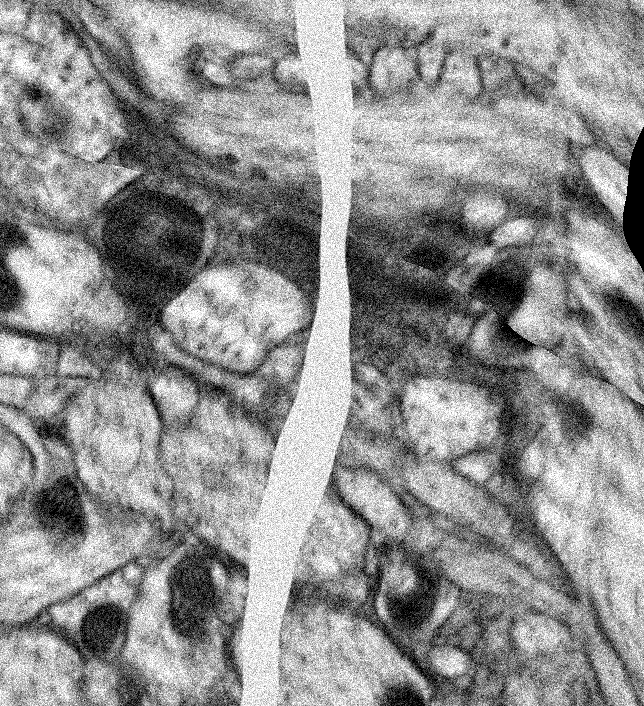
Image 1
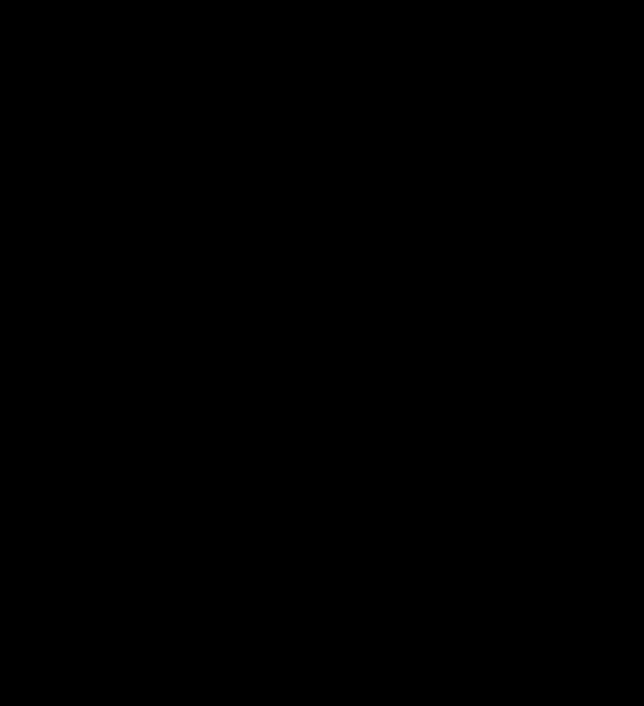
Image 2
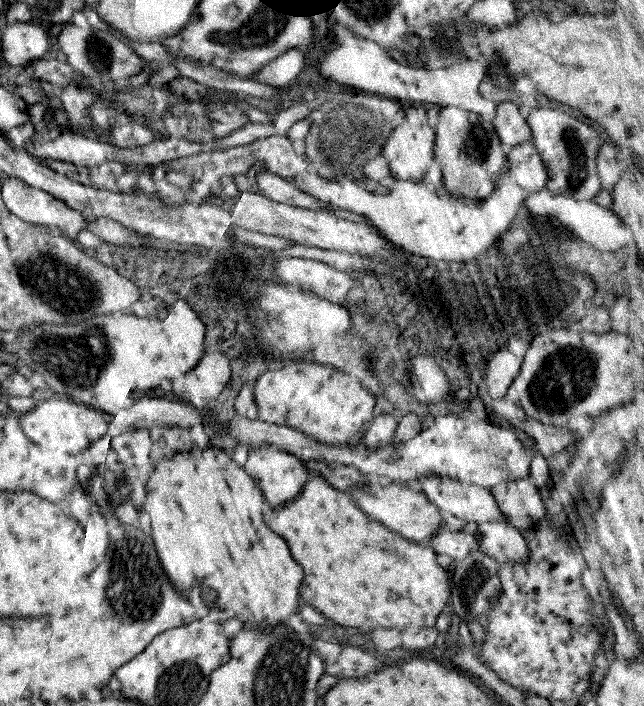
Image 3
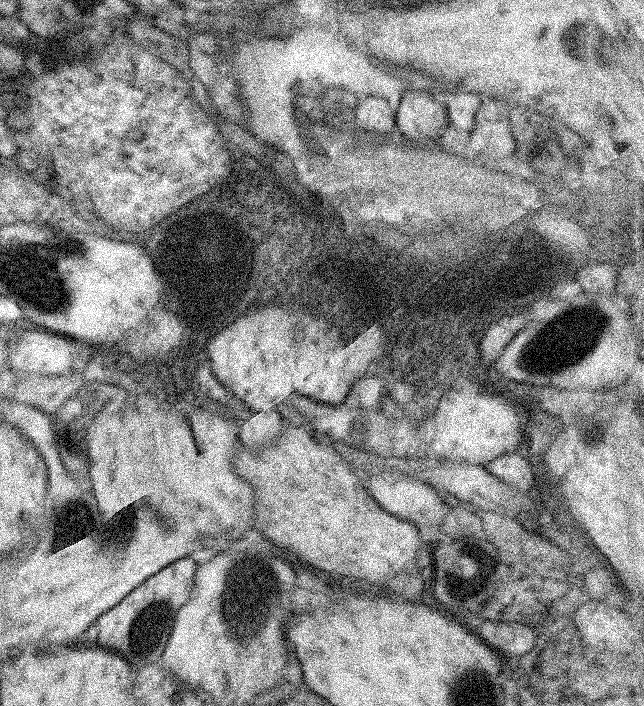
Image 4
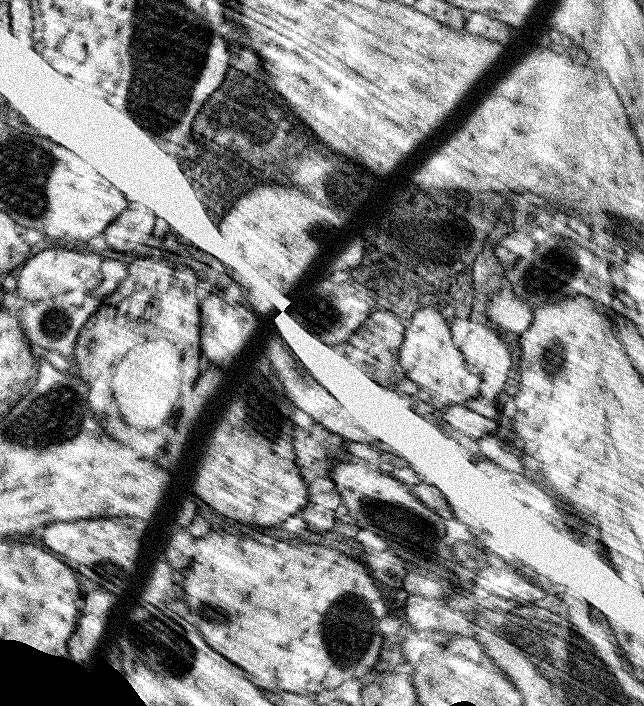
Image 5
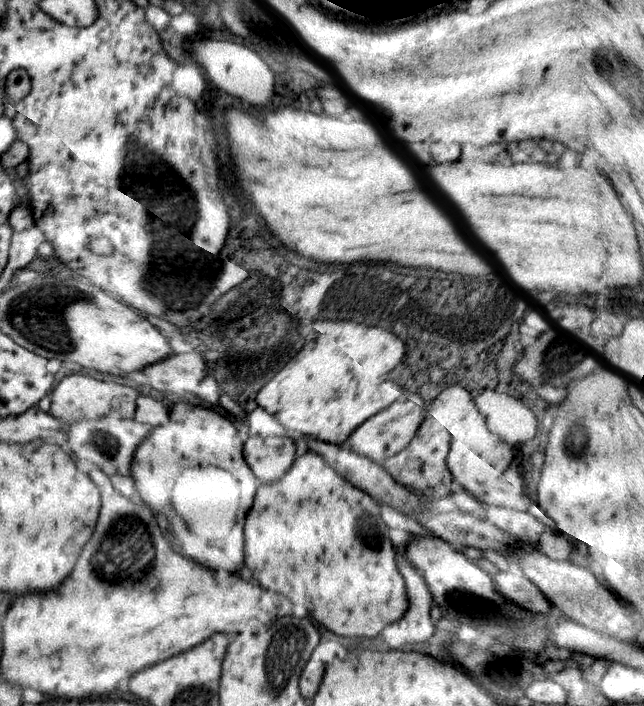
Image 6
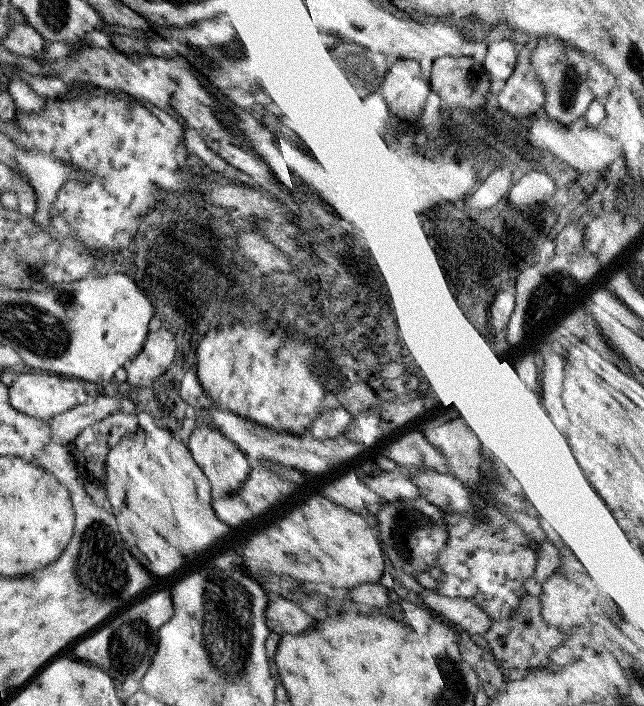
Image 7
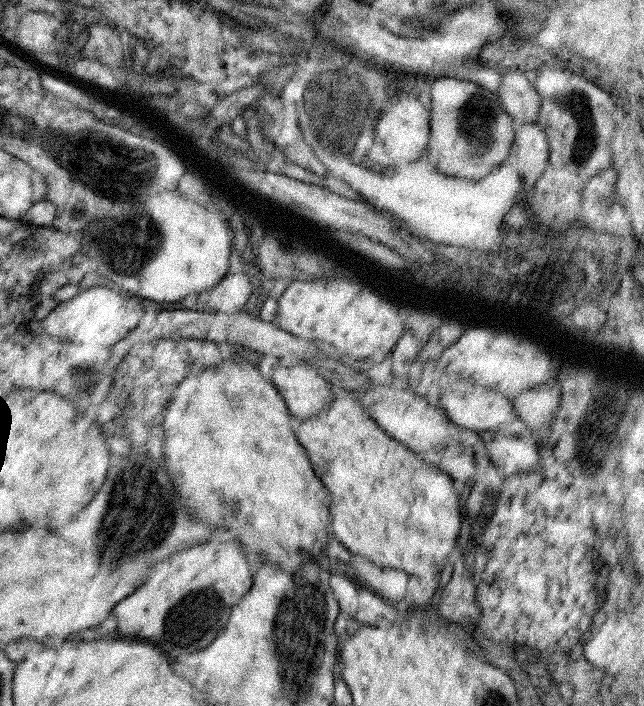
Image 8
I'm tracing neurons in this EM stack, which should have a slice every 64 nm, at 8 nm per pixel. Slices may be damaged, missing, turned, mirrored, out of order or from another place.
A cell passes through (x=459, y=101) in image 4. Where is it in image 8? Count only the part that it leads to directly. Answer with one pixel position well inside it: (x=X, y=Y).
(x=522, y=102)

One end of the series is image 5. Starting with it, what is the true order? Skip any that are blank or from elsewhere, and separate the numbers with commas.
5, 6, 1, 4, 7, 3, 8

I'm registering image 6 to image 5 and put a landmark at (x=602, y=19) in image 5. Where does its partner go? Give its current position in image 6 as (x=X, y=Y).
(x=588, y=112)

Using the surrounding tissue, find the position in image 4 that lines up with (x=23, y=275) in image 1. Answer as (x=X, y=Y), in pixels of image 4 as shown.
(x=71, y=279)

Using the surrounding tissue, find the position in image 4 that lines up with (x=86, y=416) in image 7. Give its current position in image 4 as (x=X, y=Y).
(x=78, y=385)

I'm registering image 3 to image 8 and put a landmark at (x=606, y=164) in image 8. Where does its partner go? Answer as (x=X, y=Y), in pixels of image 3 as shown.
(x=603, y=192)

